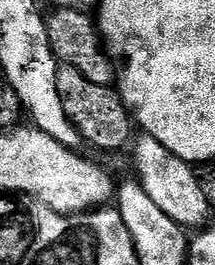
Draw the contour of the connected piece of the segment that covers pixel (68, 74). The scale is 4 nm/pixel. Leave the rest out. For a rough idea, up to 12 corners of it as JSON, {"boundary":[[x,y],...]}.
{"boundary":[[63,66],[69,122],[103,152],[132,143],[133,117],[114,87]]}

